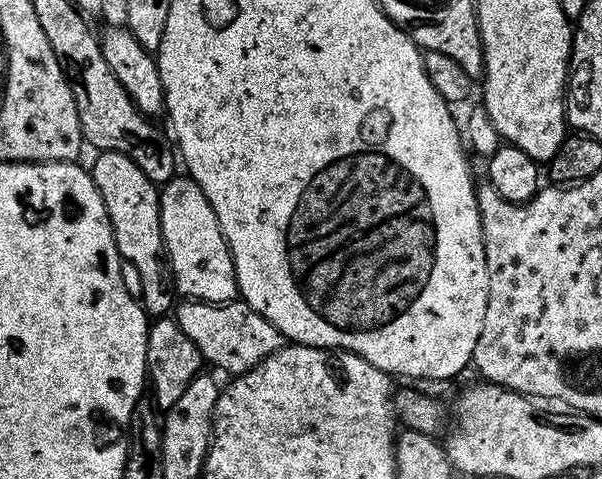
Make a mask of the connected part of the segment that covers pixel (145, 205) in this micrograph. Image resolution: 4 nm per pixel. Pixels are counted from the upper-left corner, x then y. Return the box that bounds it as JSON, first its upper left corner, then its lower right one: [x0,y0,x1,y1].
[89,151,173,318]

